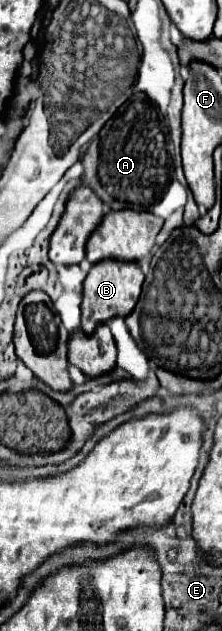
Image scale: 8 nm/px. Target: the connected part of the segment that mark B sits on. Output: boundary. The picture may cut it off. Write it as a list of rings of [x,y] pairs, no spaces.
[[[103,259],[93,263],[85,283],[83,283],[83,303],[81,303],[81,327],[85,333],[91,333],[97,323],[107,321],[115,315],[127,315],[133,311],[143,287],[143,271],[137,261],[119,261],[119,259]]]

